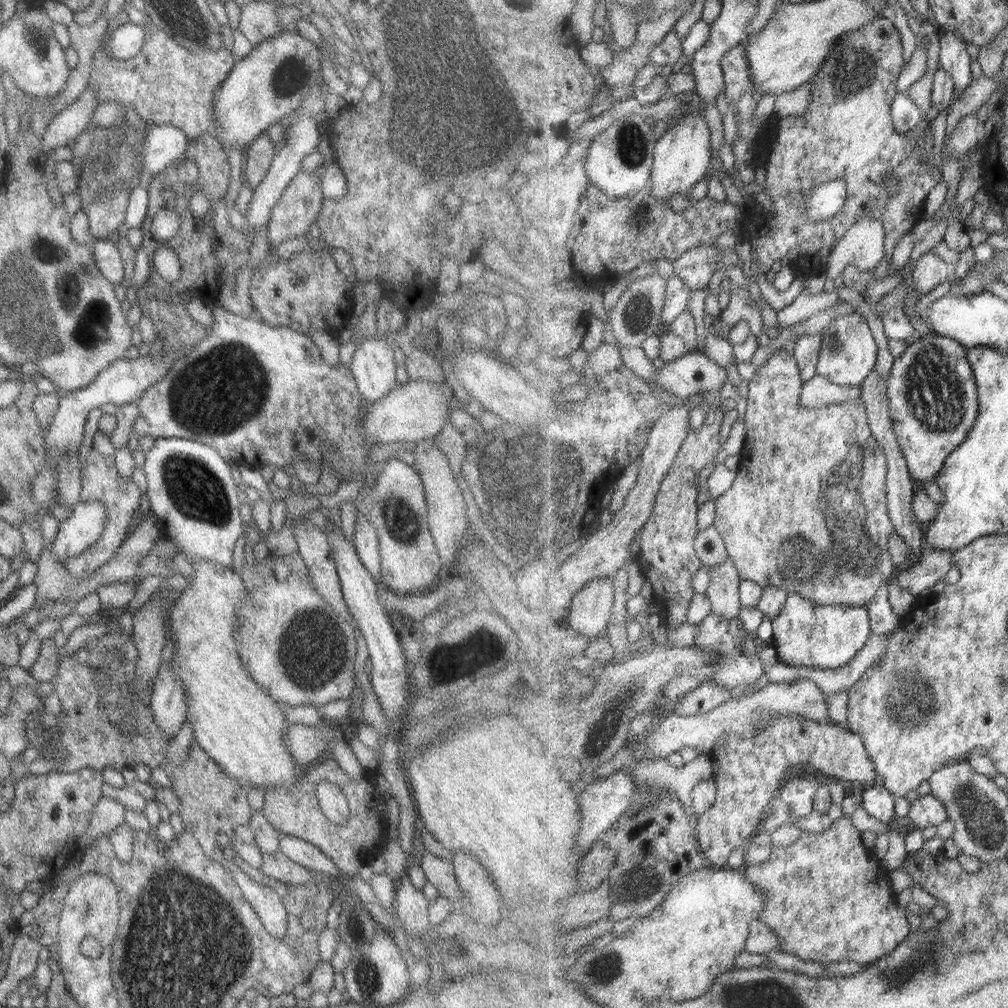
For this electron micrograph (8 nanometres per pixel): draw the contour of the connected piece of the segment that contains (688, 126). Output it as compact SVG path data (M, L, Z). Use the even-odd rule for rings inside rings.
M706 113L687 114L667 131L658 131L652 168L651 194L659 202L667 202L671 196L688 196L692 188L708 177L711 164L712 134L706 123Z

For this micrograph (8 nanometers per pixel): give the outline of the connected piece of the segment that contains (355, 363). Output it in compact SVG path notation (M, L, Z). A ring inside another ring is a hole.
M384 335L363 338L355 343L356 347L351 362L348 364L349 374L353 377L354 388L357 388L357 394L366 404L371 404L385 394L389 393L396 386L395 370L396 364L392 354L392 348L387 346Z

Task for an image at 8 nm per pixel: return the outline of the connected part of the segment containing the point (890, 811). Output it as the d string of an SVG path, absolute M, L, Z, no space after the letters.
M878 778L875 785L869 785L862 793L862 808L879 822L889 824L895 820L895 796Z

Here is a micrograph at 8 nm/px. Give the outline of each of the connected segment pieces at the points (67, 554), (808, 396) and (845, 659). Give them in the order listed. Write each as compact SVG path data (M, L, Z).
M79 501L58 524L51 552L62 560L77 556L97 542L104 531L105 508L95 501Z
M818 375L805 383L801 394L801 405L807 409L821 409L855 400L863 400L863 386L840 386Z
M801 593L788 594L781 615L774 619L774 640L770 645L777 650L776 658L789 666L841 668L855 658L873 634L868 609L845 604L821 606L813 601Z

